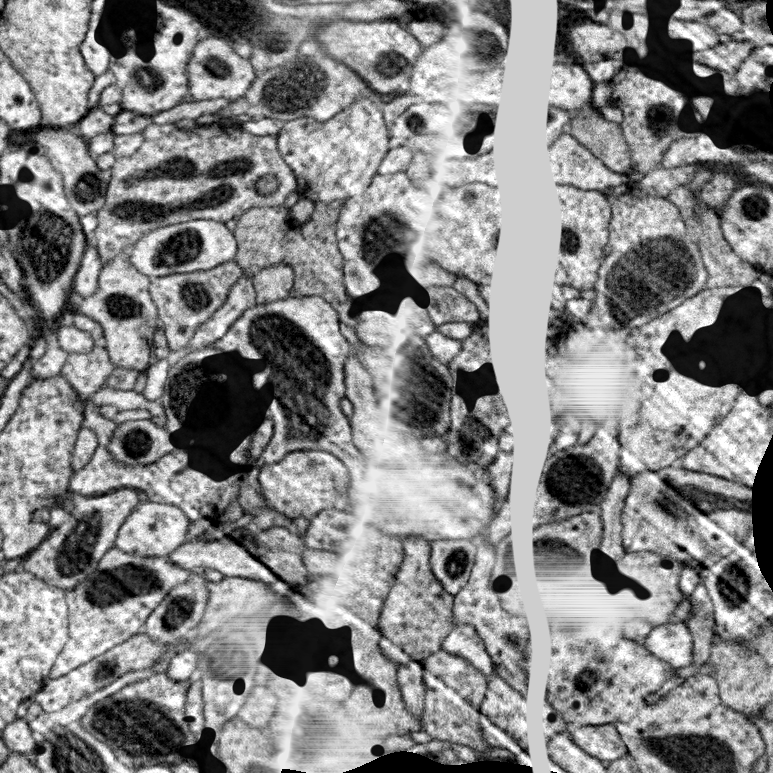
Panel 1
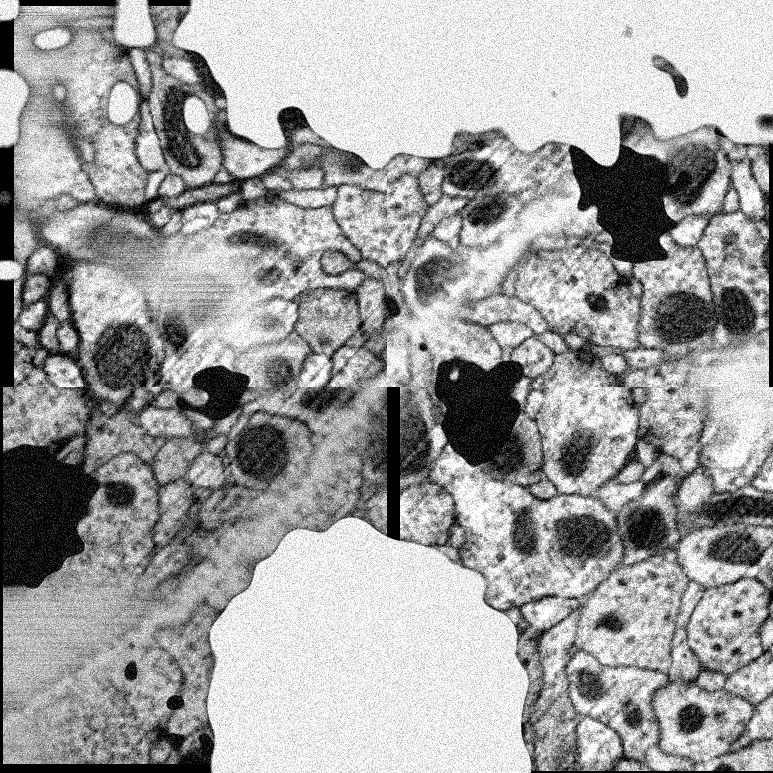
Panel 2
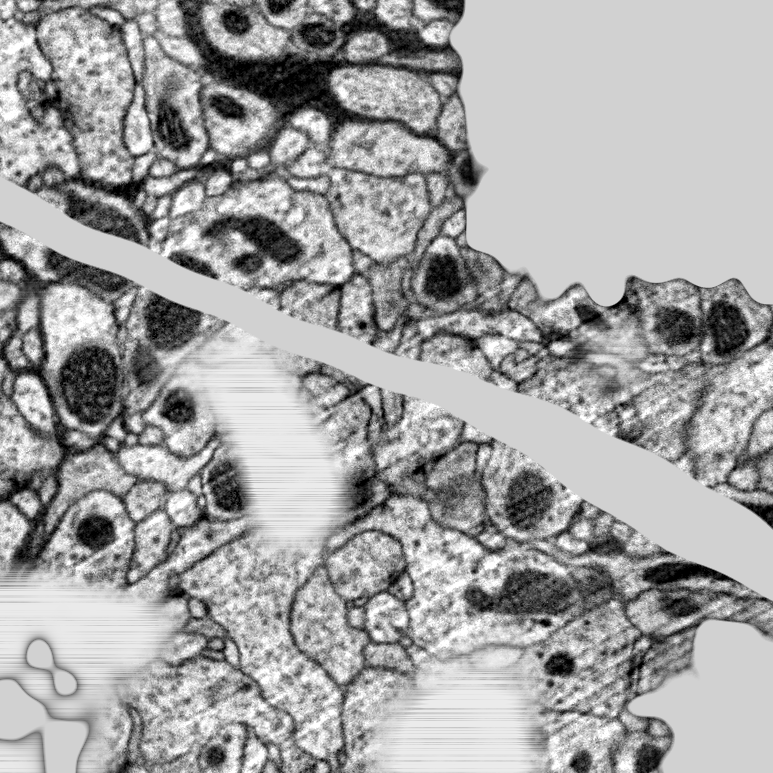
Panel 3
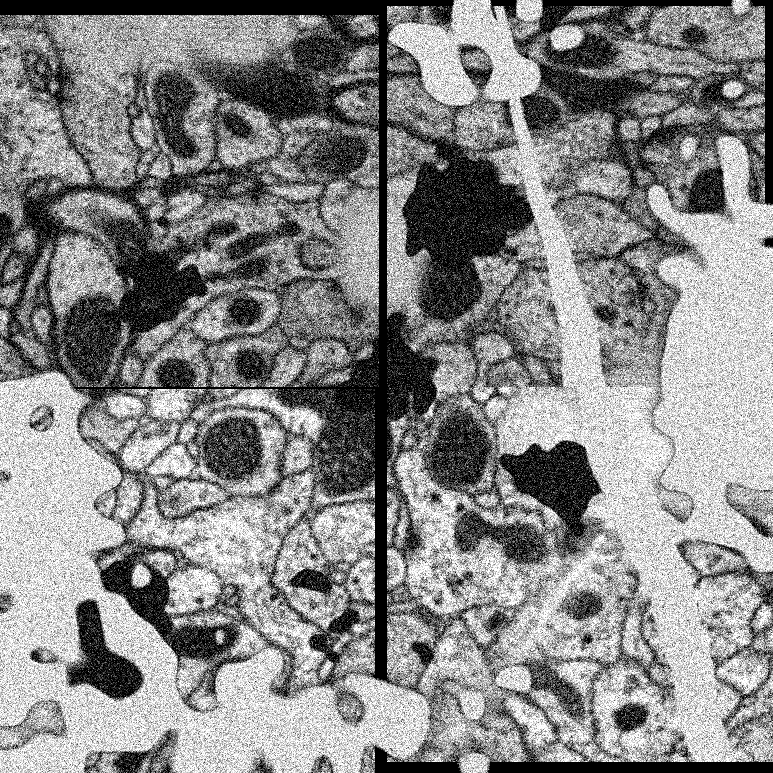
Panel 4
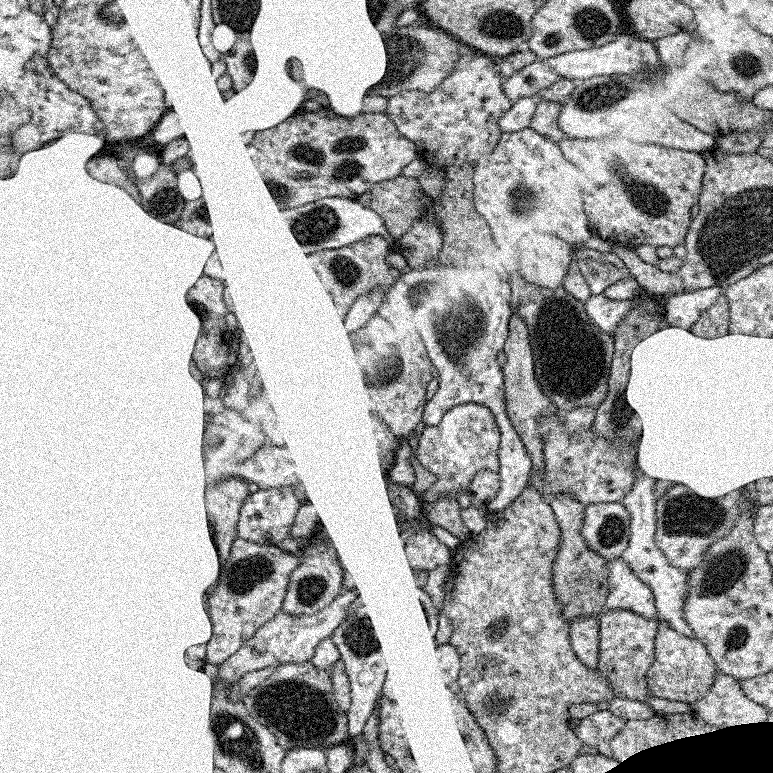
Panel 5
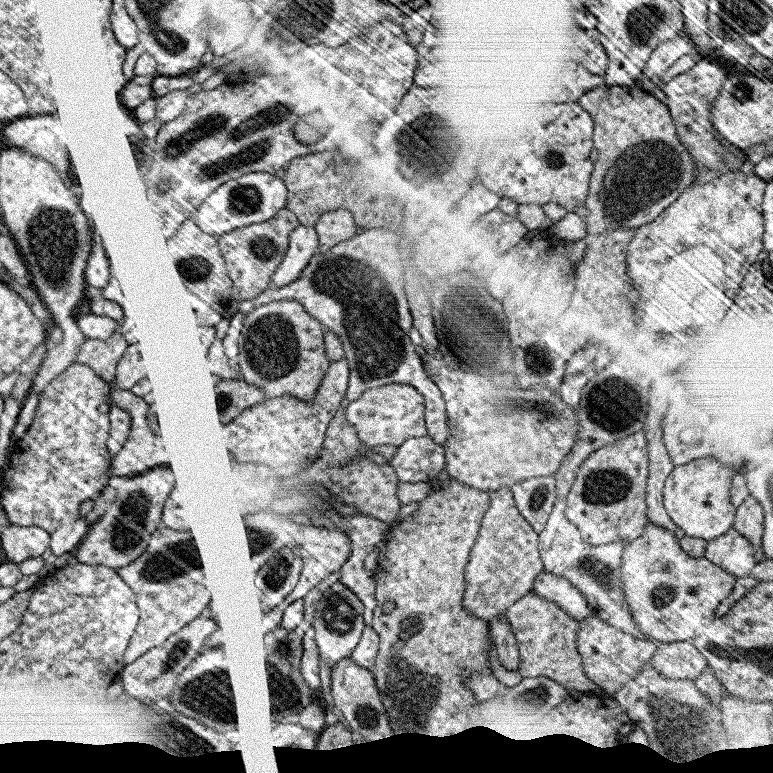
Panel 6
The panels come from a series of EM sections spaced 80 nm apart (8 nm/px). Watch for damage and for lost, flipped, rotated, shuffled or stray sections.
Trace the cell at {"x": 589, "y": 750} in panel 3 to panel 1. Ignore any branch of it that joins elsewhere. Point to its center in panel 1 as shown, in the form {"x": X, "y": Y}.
{"x": 505, "y": 637}

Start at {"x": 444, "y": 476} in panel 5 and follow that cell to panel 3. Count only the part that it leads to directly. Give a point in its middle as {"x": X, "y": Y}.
{"x": 365, "y": 566}

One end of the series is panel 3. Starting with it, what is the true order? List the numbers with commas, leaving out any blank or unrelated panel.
3, 2, 4, 6, 1, 5

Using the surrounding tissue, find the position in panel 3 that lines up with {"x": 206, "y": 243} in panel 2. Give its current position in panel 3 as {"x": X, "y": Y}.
{"x": 190, "y": 231}

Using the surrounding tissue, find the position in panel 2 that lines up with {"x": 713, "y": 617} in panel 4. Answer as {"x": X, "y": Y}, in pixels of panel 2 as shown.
{"x": 718, "y": 629}

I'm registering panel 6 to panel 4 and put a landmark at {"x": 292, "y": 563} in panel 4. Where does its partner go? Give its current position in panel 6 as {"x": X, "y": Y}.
{"x": 340, "y": 450}

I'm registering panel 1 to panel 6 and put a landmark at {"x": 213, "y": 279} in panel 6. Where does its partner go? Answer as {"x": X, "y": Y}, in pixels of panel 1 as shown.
{"x": 147, "y": 318}

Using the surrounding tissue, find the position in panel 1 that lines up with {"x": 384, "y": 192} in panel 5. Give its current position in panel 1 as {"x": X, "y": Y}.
{"x": 250, "y": 220}

